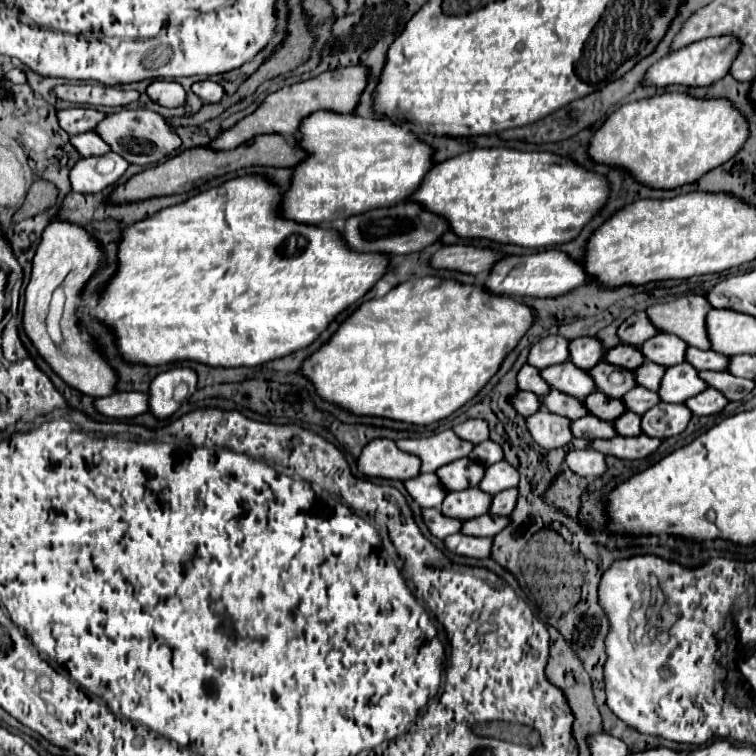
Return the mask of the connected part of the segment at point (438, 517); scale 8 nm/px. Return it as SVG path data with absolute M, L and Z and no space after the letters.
M428 508L428 510L422 512L422 516L424 516L424 522L428 524L430 532L436 538L440 538L440 540L444 540L446 536L462 530L462 520L458 520L458 518L446 518L438 508Z

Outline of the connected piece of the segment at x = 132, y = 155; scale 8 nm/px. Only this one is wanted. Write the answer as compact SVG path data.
M142 108L108 114L96 126L96 132L110 144L110 148L116 154L122 154L122 158L126 158L130 164L140 164L140 166L148 166L148 164L166 160L182 144L180 136L168 126L168 122L160 114L156 114L152 110L142 110Z

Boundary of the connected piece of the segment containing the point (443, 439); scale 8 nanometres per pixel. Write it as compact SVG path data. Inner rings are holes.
M450 428L432 436L402 438L396 444L404 452L420 456L422 460L420 472L436 472L440 466L468 456L474 448L472 442L462 442Z

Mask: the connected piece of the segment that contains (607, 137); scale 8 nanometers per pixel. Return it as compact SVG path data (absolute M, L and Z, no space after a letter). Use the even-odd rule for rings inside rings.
M664 92L644 100L628 102L610 114L602 128L592 136L588 154L596 162L626 168L636 180L652 188L676 188L698 180L708 170L730 160L742 148L742 142L746 142L748 134L750 130L746 116L738 112L734 102L728 98L694 98L686 92Z

